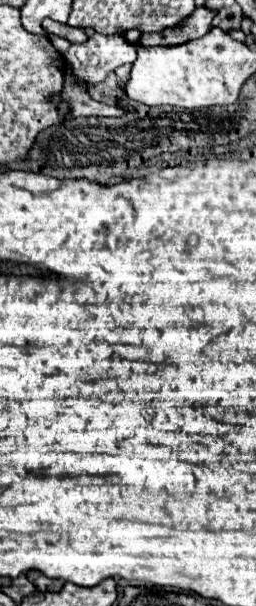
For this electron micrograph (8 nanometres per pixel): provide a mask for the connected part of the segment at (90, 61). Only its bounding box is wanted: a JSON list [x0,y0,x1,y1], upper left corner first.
[65,31,135,83]

